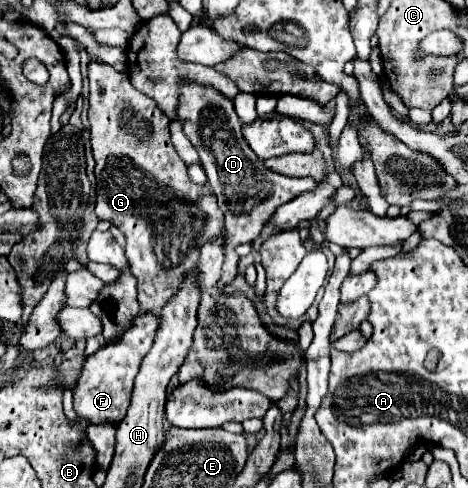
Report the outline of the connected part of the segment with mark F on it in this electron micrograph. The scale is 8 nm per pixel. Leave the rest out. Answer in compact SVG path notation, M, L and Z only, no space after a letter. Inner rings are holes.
M138 312L132 318L132 326L126 328L118 340L102 346L96 354L84 360L82 376L78 380L78 386L74 388L74 410L78 412L80 418L88 420L90 424L122 422L130 406L130 392L134 386L134 378L138 374L138 366L152 346L156 328L158 328L156 314Z

